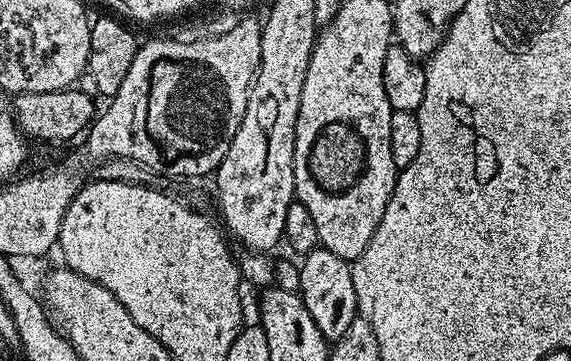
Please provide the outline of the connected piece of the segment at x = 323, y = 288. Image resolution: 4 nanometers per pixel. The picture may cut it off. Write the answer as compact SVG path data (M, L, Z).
M315 247L301 258L298 293L302 298L304 307L308 307L308 315L312 315L312 323L316 323L316 327L320 327L320 335L324 335L327 342L338 341L340 335L344 335L344 331L348 331L348 326L352 323L352 319L359 316L356 287L352 287L351 262L340 259L340 255L332 255L332 251L327 249Z

